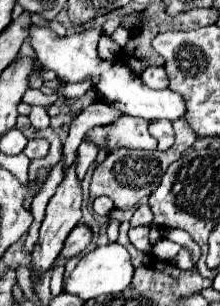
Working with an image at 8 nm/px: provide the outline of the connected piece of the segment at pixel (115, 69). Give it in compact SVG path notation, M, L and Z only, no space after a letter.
M31 25L31 33L29 33L31 45L37 53L37 61L43 63L45 69L55 71L55 75L59 79L63 79L65 83L79 83L79 81L91 79L93 89L101 93L103 101L109 107L119 109L127 115L143 117L147 121L153 121L153 119L175 121L175 119L183 117L185 103L177 93L173 93L169 89L161 89L161 91L149 89L141 81L141 77L131 73L131 69L125 63L119 63L115 59L101 59L97 53L100 34L99 31L83 31L83 33L75 33L69 37L59 37L51 29L37 27L37 25Z

